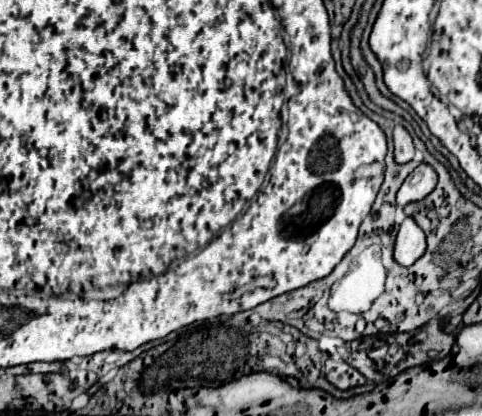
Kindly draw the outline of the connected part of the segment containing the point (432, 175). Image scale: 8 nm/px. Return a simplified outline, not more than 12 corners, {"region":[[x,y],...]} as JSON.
{"region":[[421,163],[401,185],[397,205],[425,199],[437,185],[435,169]]}

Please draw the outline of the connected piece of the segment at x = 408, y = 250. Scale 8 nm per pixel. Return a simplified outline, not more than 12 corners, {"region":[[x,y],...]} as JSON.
{"region":[[407,217],[397,233],[395,261],[409,267],[425,253],[423,229]]}

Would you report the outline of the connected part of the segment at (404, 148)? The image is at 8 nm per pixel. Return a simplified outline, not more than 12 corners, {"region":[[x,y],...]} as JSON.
{"region":[[395,125],[395,161],[407,163],[415,145],[403,125]]}

